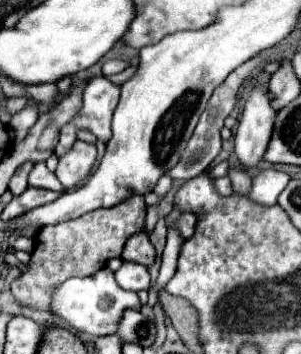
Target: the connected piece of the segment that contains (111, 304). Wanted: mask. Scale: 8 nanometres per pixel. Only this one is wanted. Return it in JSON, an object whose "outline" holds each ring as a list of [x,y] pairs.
{"outline":[[[104,267],[92,277],[70,277],[60,287],[56,287],[52,297],[52,313],[60,315],[78,331],[88,331],[92,335],[114,335],[118,331],[118,323],[126,309],[140,309],[140,299],[136,293],[122,289],[114,273]]]}

